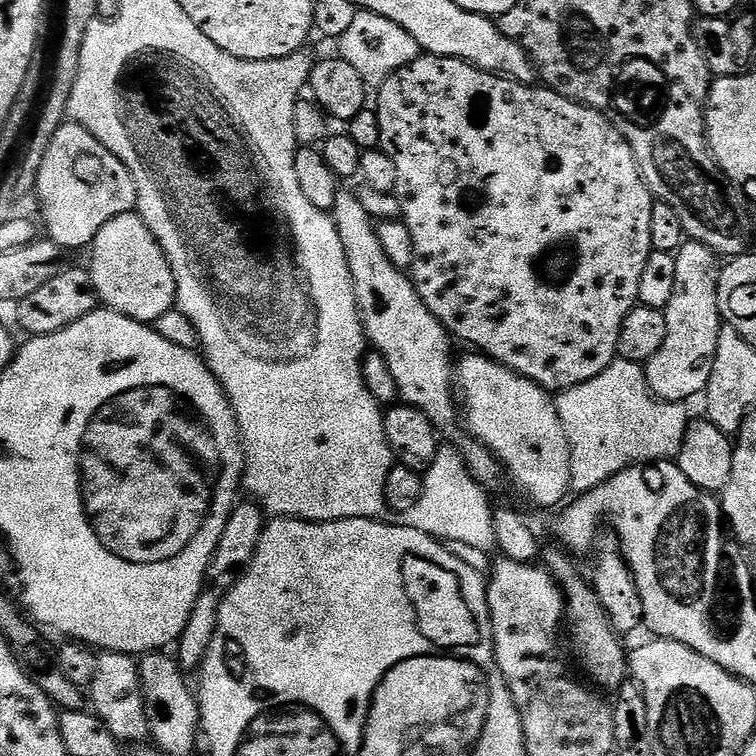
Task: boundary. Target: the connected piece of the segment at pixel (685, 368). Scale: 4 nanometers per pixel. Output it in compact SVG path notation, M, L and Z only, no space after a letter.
M688 240L675 253L674 294L670 302L662 309L666 318L666 340L648 363L643 365L644 376L648 379L648 388L660 400L688 402L691 396L699 397L710 382L710 370L714 370L714 354L718 354L718 334L722 327L722 317L718 306L718 282L720 281L721 261L716 253L711 252L696 240Z

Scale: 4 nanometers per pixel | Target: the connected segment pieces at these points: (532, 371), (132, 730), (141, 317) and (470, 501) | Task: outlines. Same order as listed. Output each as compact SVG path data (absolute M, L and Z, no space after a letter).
M422 54L414 62L392 72L390 78L379 85L377 92L380 93L377 96L375 93L374 111L378 114L380 148L398 169L394 194L400 203L404 225L410 230L410 238L414 238L414 262L410 275L430 314L434 314L434 318L438 318L457 341L473 344L476 347L473 349L479 350L489 360L533 380L541 388L547 388L549 393L562 393L602 374L602 370L617 359L618 330L622 330L626 314L637 307L638 282L653 251L650 210L654 197L638 170L634 150L630 150L624 135L603 112L566 98L547 86L520 84L507 76L483 72L466 60L445 56Z
M105 651L97 655L94 682L90 689L90 704L93 704L91 707L95 715L99 716L116 740L125 745L136 746L149 739L146 706L140 692L140 670L133 657L121 652Z
M135 211L110 218L90 245L90 271L96 299L105 309L151 325L176 303L176 279L164 248Z
M454 446L445 447L438 457L438 469L444 477L440 484L444 489L441 492L426 490L422 498L418 498L418 506L413 506L409 512L403 513L402 523L406 528L422 530L422 534L430 534L435 540L447 542L450 554L454 558L462 558L466 566L475 572L487 573L490 568L488 556L484 552L496 548L494 538L494 520L492 514L494 504L488 501L485 485L468 473L464 465L464 458L459 449Z

